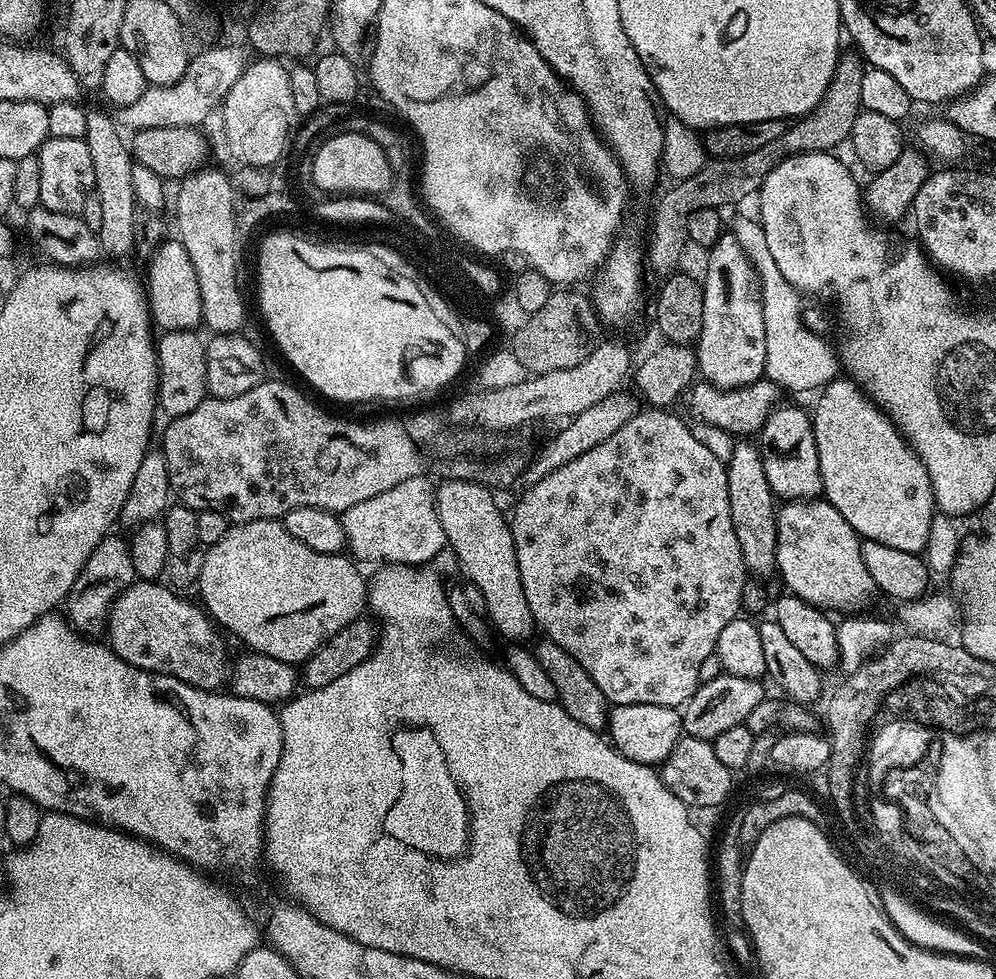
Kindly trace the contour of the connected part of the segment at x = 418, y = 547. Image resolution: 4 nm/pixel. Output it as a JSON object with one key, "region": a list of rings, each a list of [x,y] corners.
{"region":[[[427,475],[406,478],[406,482],[398,482],[398,486],[390,486],[390,490],[382,490],[382,494],[374,494],[374,498],[366,498],[366,502],[358,502],[358,506],[350,506],[350,510],[342,513],[344,533],[348,539],[346,548],[357,561],[384,560],[380,562],[385,565],[424,566],[432,560],[435,561],[445,551],[448,539],[438,518],[434,484],[428,479]]]}

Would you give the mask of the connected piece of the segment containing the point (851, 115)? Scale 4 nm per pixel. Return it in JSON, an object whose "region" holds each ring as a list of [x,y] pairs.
{"region":[[[841,55],[840,61],[836,63],[834,78],[820,105],[807,116],[789,123],[784,133],[774,138],[774,142],[762,146],[762,150],[742,154],[742,158],[709,159],[702,170],[698,170],[698,174],[690,174],[690,178],[675,181],[669,192],[661,194],[660,201],[652,212],[652,241],[648,244],[648,252],[646,248],[646,264],[651,271],[653,268],[656,272],[671,274],[681,267],[684,247],[689,247],[690,244],[688,227],[695,211],[721,206],[720,204],[736,204],[747,196],[755,197],[764,184],[766,174],[770,174],[772,167],[784,157],[797,156],[803,152],[832,152],[843,140],[845,143],[851,137],[854,118],[858,118],[862,111],[860,99],[865,69],[865,65],[855,55],[852,56]]]}

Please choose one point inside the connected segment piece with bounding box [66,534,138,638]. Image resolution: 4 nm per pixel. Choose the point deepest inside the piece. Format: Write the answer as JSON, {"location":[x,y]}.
{"location":[109,571]}

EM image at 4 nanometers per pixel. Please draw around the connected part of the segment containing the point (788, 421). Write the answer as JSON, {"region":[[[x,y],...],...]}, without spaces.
{"region":[[[786,404],[772,411],[758,433],[758,447],[764,459],[766,482],[770,482],[770,490],[777,501],[814,500],[823,493],[824,487],[812,421],[807,411]]]}

